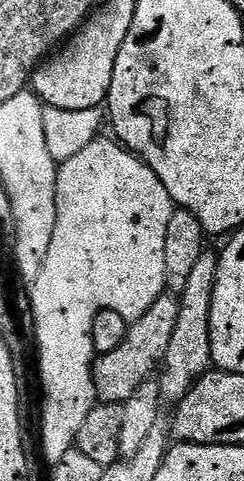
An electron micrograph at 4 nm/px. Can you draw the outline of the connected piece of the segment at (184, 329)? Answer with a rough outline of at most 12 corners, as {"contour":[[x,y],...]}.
{"contour":[[203,252],[180,291],[160,378],[177,404],[211,369],[218,254]]}

